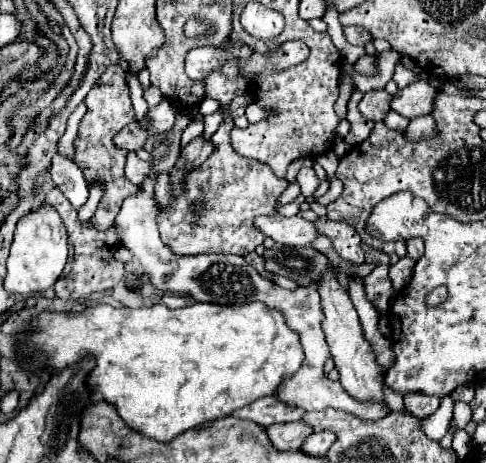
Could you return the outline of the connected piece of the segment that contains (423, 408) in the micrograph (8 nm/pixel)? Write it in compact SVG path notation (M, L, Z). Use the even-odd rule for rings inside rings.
M405 395L403 403L411 415L423 419L423 417L429 417L431 413L437 411L441 399L439 397L423 397L423 395Z

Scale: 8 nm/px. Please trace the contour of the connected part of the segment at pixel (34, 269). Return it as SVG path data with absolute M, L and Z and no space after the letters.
M41 205L35 211L29 211L23 215L17 223L13 245L11 245L11 255L7 259L7 277L5 277L5 287L11 293L21 293L29 295L33 291L45 291L49 289L59 275L63 273L63 267L67 263L67 229L55 207L51 205Z

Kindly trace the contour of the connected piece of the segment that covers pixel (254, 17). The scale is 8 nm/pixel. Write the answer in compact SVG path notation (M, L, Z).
M249 1L241 11L243 29L249 35L253 35L257 39L263 39L263 41L279 37L283 27L285 27L283 23L285 23L285 19L279 11L273 11L273 9L265 7L257 1Z

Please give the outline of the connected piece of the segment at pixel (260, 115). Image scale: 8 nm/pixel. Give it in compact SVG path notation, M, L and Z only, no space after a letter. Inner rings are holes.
M257 103L247 106L245 109L245 116L251 124L257 123L273 114L274 113L272 109L263 109Z

